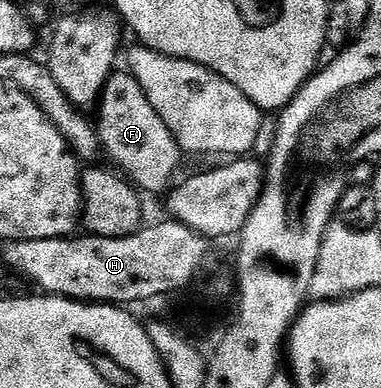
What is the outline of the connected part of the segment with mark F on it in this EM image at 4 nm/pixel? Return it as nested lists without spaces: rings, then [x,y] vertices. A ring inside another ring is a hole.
[[[113,72],[100,94],[99,110],[100,115],[94,118],[96,137],[103,153],[105,150],[116,161],[115,169],[127,178],[137,191],[145,195],[163,195],[173,185],[172,177],[180,166],[182,151],[170,128],[162,124],[162,116],[154,112],[154,104],[146,100],[142,84],[138,84],[138,80],[134,80],[130,73]]]

